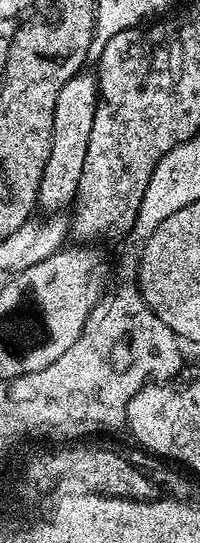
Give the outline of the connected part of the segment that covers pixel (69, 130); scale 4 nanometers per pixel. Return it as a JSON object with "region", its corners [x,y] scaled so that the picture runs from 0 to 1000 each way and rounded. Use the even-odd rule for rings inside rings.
{"region":[[[400,131],[360,138],[285,175],[285,199],[265,203],[265,271],[245,271],[245,293],[225,293],[225,315],[195,339],[200,387],[305,389],[350,379],[405,337],[405,315],[425,308],[425,278],[445,278],[445,241],[465,241],[465,212],[495,188],[495,151],[470,133]]]}

